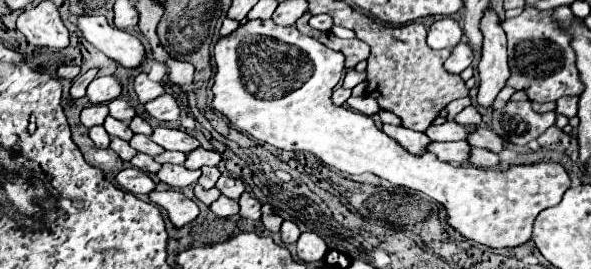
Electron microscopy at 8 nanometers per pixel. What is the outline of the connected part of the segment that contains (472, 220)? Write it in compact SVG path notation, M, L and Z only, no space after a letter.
M259 19L259 21L247 21L245 25L239 25L231 35L221 37L221 39L215 43L215 83L213 83L213 95L215 95L215 97L213 97L213 109L215 109L217 113L221 113L237 131L241 131L243 135L247 135L247 137L251 137L251 139L255 139L255 141L259 141L259 143L267 143L267 145L277 147L277 149L281 149L281 151L307 151L307 153L313 153L319 161L323 161L323 165L335 167L337 171L343 171L343 173L347 173L347 175L373 173L373 175L377 175L377 177L381 177L381 179L387 179L387 181L393 183L393 185L403 185L403 187L407 187L407 189L421 191L421 193L429 195L431 199L435 199L437 203L441 203L441 205L447 209L447 223L449 223L451 227L455 227L461 235L465 235L465 237L471 239L471 241L477 241L477 243L483 243L483 245L491 245L491 247L515 247L515 245L521 245L521 243L529 241L529 239L531 239L531 227L533 227L535 217L537 217L543 209L557 205L557 203L561 201L563 193L571 187L571 179L569 179L565 167L559 165L559 163L551 163L551 161L543 161L543 163L535 163L535 165L523 165L523 167L517 167L517 165L515 165L515 167L509 167L509 169L505 169L505 171L499 171L499 169L481 169L481 167L473 167L473 165L461 167L461 165L443 163L443 161L439 161L439 159L437 159L433 153L429 153L429 151L427 151L423 157L411 155L411 153L409 153L407 149L403 149L395 139L387 137L381 129L377 129L371 117L361 115L361 113L355 113L355 111L347 111L345 107L337 107L337 105L331 103L331 93L333 93L335 85L339 83L339 79L341 79L341 75L343 75L343 63L345 63L345 57L343 57L341 53L337 53L337 51L333 51L333 49L321 45L321 43L319 43L317 39L313 39L313 37L307 37L307 35L299 33L299 31L295 29L295 25L291 25L291 27L279 27L279 25L275 25L271 19L269 19L269 21L261 21L261 19Z

